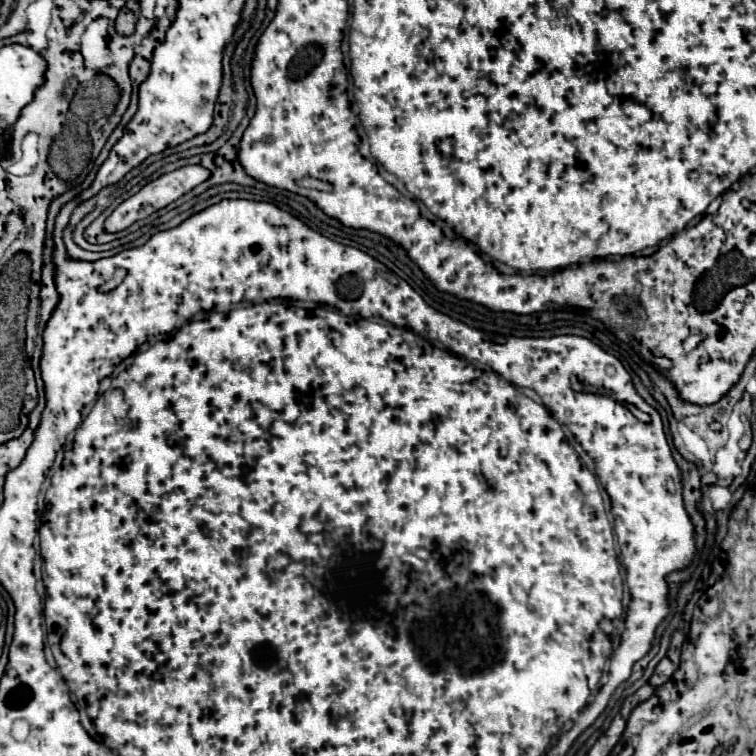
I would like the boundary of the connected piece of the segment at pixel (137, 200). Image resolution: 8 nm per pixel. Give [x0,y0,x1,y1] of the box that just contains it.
[103,166,211,232]

